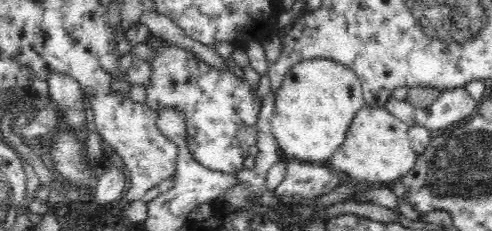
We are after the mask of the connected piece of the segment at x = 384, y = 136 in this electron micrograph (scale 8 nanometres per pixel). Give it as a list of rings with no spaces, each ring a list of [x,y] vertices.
[[[364,105],[357,111],[344,142],[334,152],[329,164],[348,174],[354,183],[391,185],[410,172],[417,162],[418,155],[412,148],[408,129],[408,124],[396,118],[385,107]]]

